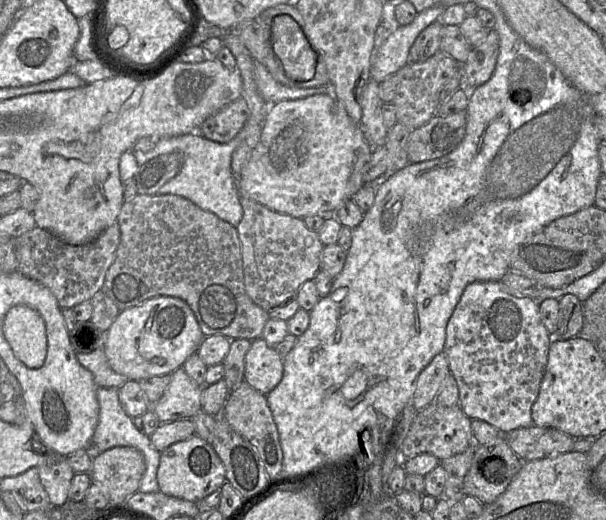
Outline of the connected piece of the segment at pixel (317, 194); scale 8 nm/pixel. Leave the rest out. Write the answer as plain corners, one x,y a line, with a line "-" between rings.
332,92
303,99
285,100
270,105
262,123
258,144
238,180
240,196
252,199
267,208
296,218
319,215
334,217
337,209
351,199
365,184
364,168
373,148
366,141
361,124
355,124
345,107

